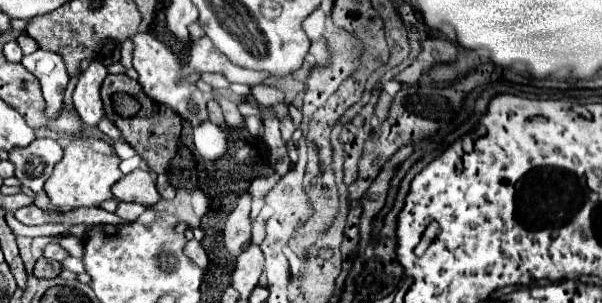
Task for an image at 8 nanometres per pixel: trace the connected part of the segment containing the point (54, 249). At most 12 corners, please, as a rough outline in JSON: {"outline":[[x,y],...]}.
{"outline":[[60,244],[44,246],[42,256],[62,260],[68,256]]}

